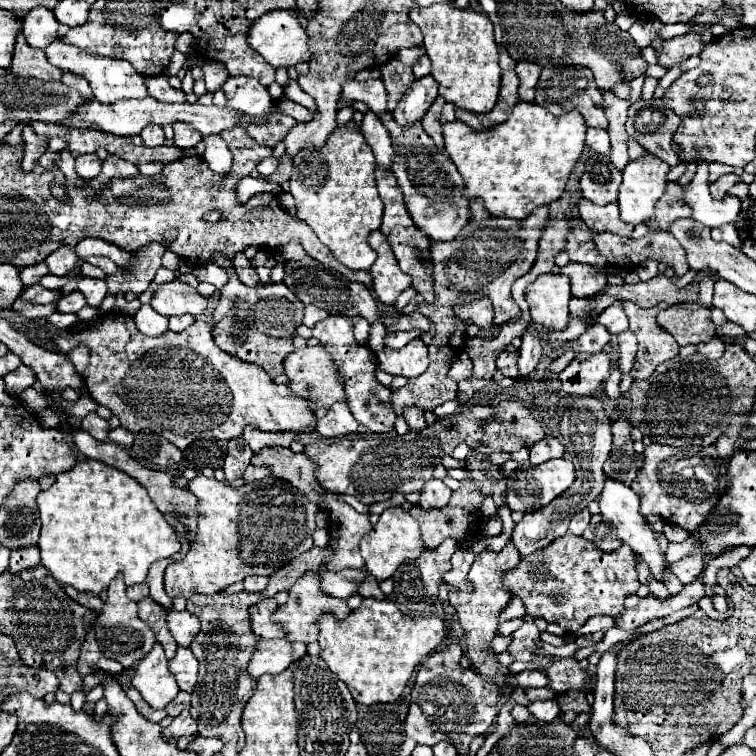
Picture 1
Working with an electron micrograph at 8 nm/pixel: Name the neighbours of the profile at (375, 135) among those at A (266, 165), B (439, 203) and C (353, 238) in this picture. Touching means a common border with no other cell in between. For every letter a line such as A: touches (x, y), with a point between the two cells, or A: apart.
A: apart
B: touches (391, 140)
C: touches (369, 146)

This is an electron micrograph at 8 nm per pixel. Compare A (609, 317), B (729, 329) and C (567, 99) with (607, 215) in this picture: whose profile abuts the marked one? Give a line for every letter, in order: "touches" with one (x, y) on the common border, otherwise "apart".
A: apart
B: apart
C: apart

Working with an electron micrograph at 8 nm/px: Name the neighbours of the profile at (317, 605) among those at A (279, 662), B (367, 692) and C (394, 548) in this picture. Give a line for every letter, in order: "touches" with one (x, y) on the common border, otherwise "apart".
A: touches (295, 641)
B: touches (334, 615)
C: apart

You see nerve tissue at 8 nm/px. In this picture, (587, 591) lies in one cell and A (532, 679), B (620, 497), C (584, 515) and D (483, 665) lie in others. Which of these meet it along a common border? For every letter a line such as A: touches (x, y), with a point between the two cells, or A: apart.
A: apart
B: touches (631, 548)
C: touches (574, 533)
D: touches (502, 580)

